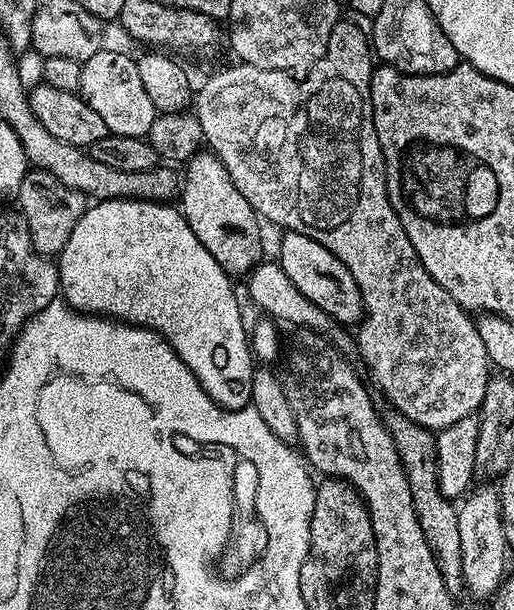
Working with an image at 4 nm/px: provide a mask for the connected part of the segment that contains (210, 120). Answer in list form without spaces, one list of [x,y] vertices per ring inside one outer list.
[[[339,22],[331,31],[327,30],[325,34],[325,45],[327,47],[321,50],[317,64],[313,64],[313,68],[307,73],[306,78],[298,79],[295,86],[279,86],[281,76],[275,70],[266,70],[265,68],[257,68],[246,64],[234,64],[235,66],[227,66],[224,70],[219,70],[216,74],[211,74],[203,82],[203,87],[196,89],[193,94],[193,113],[197,121],[201,124],[201,132],[203,133],[203,141],[209,147],[210,153],[216,154],[221,160],[221,164],[225,164],[225,168],[229,172],[229,176],[233,180],[235,187],[241,192],[241,196],[245,196],[245,200],[249,200],[249,204],[255,209],[255,213],[259,215],[264,223],[272,222],[275,226],[283,226],[284,231],[296,230],[305,236],[309,236],[313,240],[317,240],[317,244],[325,244],[325,248],[329,248],[329,252],[333,252],[333,256],[337,256],[337,260],[341,260],[341,264],[345,264],[345,268],[349,268],[349,272],[353,272],[353,280],[357,280],[357,288],[363,297],[363,320],[358,323],[359,338],[357,334],[357,354],[363,357],[363,362],[367,365],[367,370],[371,373],[371,378],[375,381],[375,386],[391,401],[390,409],[397,414],[404,414],[409,420],[413,420],[418,426],[423,426],[432,432],[438,432],[449,428],[449,424],[457,424],[457,420],[472,417],[478,411],[483,397],[485,396],[485,384],[489,377],[489,363],[487,361],[487,353],[485,352],[485,344],[481,341],[481,332],[479,331],[476,319],[472,317],[468,311],[457,304],[457,300],[453,300],[453,296],[449,296],[449,292],[445,292],[445,288],[441,288],[441,284],[437,284],[437,280],[433,280],[433,276],[429,276],[429,272],[425,272],[425,268],[421,264],[421,260],[417,256],[417,252],[413,248],[413,244],[409,240],[409,236],[405,236],[405,228],[401,224],[401,220],[393,212],[393,204],[389,204],[389,196],[387,195],[387,173],[385,172],[385,160],[381,152],[381,144],[375,135],[375,125],[373,124],[373,112],[371,111],[371,72],[373,69],[373,47],[369,41],[368,35],[355,22]]]

